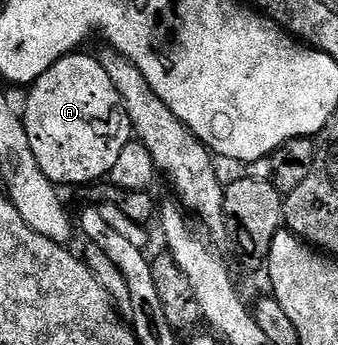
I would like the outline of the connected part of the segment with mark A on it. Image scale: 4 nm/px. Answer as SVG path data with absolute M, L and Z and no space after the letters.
M75 51L69 57L61 57L44 75L34 80L29 86L27 113L25 115L28 143L32 143L32 151L36 155L36 163L40 163L40 171L48 175L48 179L59 187L65 185L86 185L89 181L105 178L112 171L120 151L124 151L127 138L118 137L118 132L127 128L126 112L122 106L120 95L116 95L116 87L112 87L112 79L108 79L108 71L98 62L97 56L85 57L85 52Z

